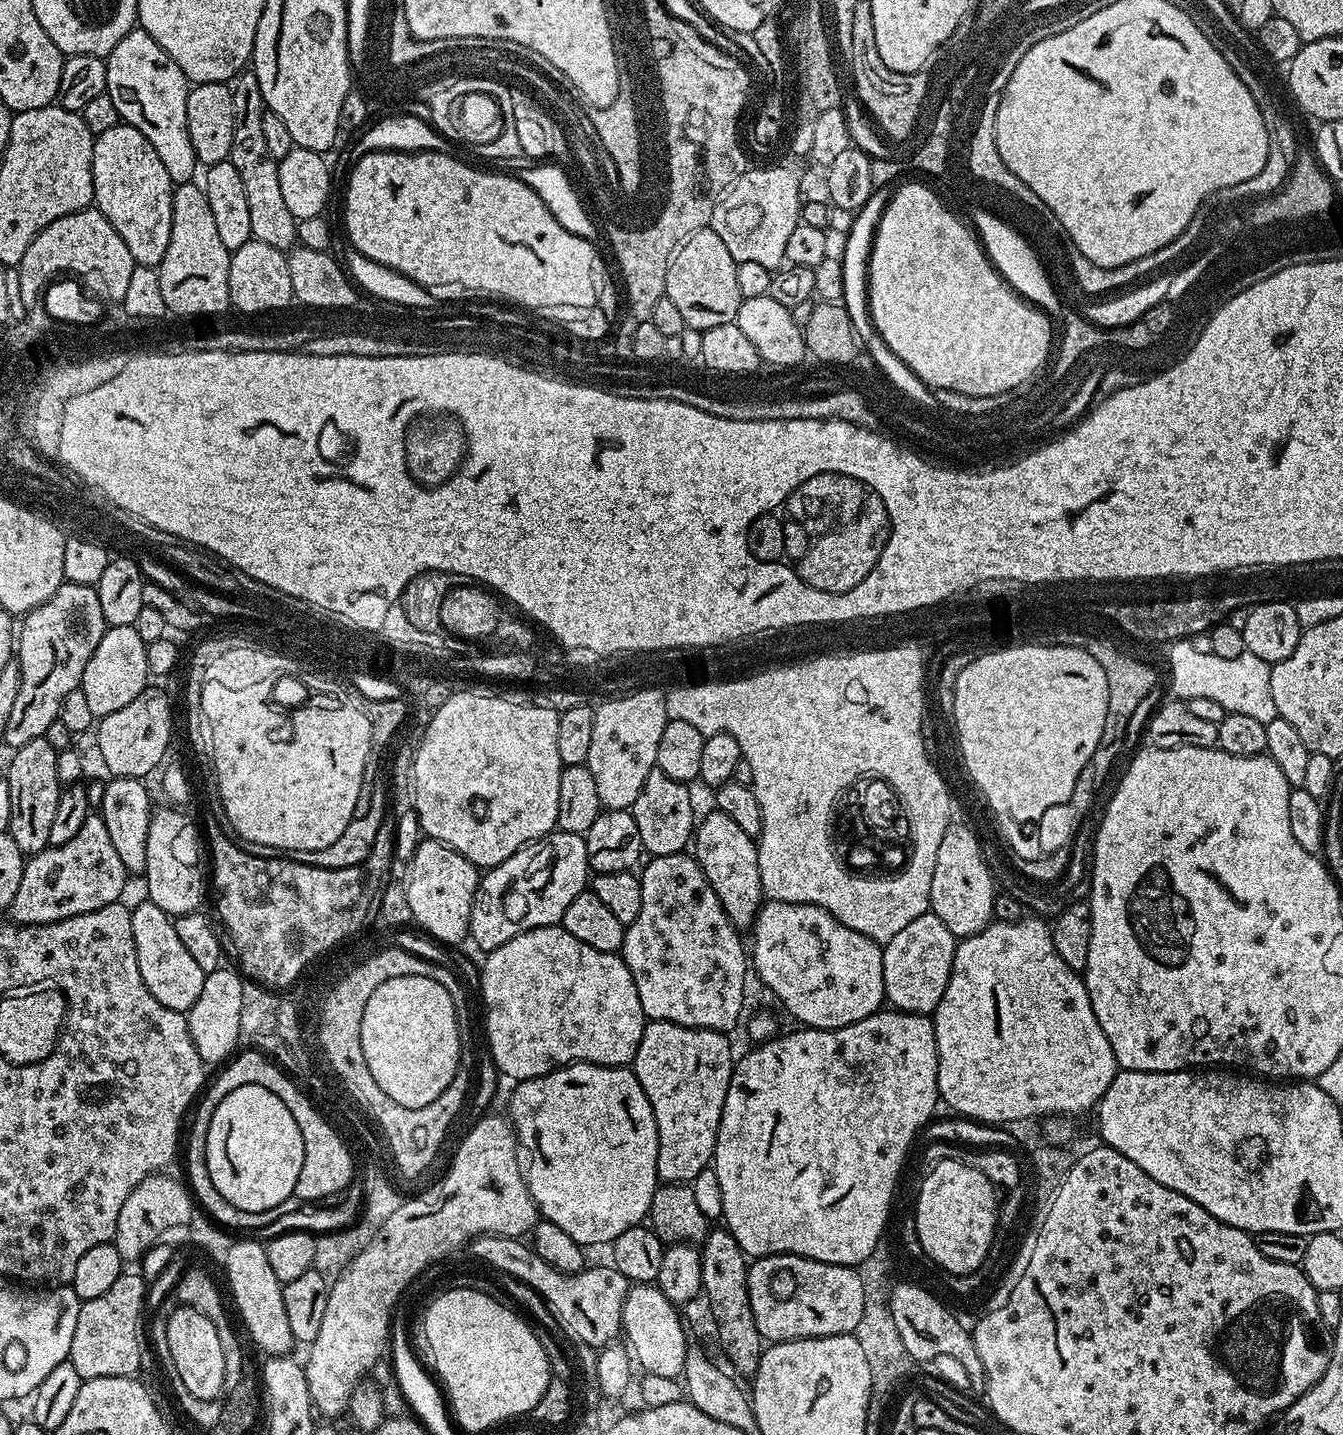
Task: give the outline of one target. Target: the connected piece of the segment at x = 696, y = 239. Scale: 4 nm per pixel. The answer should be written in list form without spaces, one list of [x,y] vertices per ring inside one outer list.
[[[711,226],[695,232],[690,242],[678,250],[670,262],[670,270],[666,270],[664,295],[670,298],[670,302],[676,303],[687,327],[696,328],[702,333],[708,328],[735,321],[742,299],[736,266],[736,260],[730,258],[730,250],[726,250],[722,238],[714,234]]]

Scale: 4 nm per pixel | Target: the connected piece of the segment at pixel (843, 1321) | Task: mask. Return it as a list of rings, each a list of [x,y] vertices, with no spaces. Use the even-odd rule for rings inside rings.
[[[762,1256],[753,1259],[748,1266],[748,1289],[750,1290],[750,1310],[754,1310],[754,1322],[758,1326],[761,1337],[768,1342],[782,1340],[808,1340],[811,1336],[847,1336],[855,1333],[856,1327],[862,1320],[866,1306],[866,1294],[863,1290],[862,1278],[855,1267],[846,1264],[827,1264],[817,1260],[808,1260],[805,1256]]]

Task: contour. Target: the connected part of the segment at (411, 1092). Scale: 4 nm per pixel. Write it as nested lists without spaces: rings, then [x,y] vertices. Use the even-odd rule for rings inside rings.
[[[403,976],[382,982],[378,990],[370,994],[370,1002],[366,1002],[366,1011],[362,1014],[362,1054],[366,1054],[366,1066],[370,1074],[374,1074],[374,1082],[378,1082],[378,1086],[382,1086],[382,1090],[386,1090],[386,1094],[390,1094],[394,1102],[398,1102],[398,1106],[417,1108],[434,1102],[434,1098],[438,1098],[438,1094],[442,1094],[442,1090],[450,1086],[456,1069],[460,1067],[459,1023],[456,1021],[455,1006],[450,994],[446,994],[446,990],[442,990],[442,986],[438,986],[438,982],[434,982],[434,978],[429,976]]]

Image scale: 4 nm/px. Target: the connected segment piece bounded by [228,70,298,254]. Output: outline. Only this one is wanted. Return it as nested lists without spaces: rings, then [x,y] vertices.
[[[246,70],[237,77],[233,85],[234,102],[234,142],[230,146],[228,159],[234,170],[242,177],[242,186],[246,189],[246,203],[250,209],[250,230],[252,239],[274,246],[274,250],[289,253],[297,247],[296,216],[290,214],[282,198],[282,186],[278,182],[278,162],[266,150],[266,137],[262,132],[262,118],[266,111],[261,88],[254,72]]]

